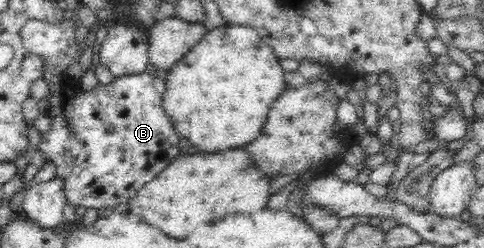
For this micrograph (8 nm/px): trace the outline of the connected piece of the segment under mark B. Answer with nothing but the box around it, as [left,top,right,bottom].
[19,19,180,209]

